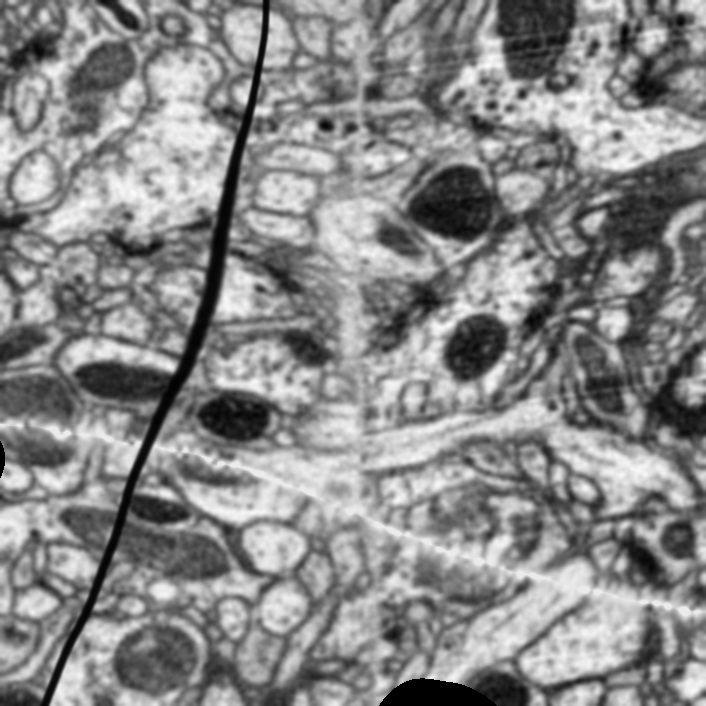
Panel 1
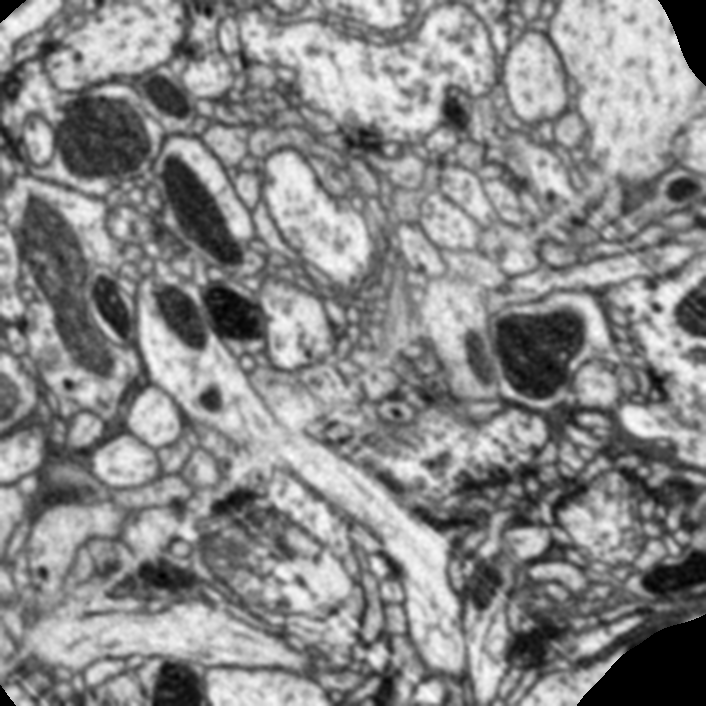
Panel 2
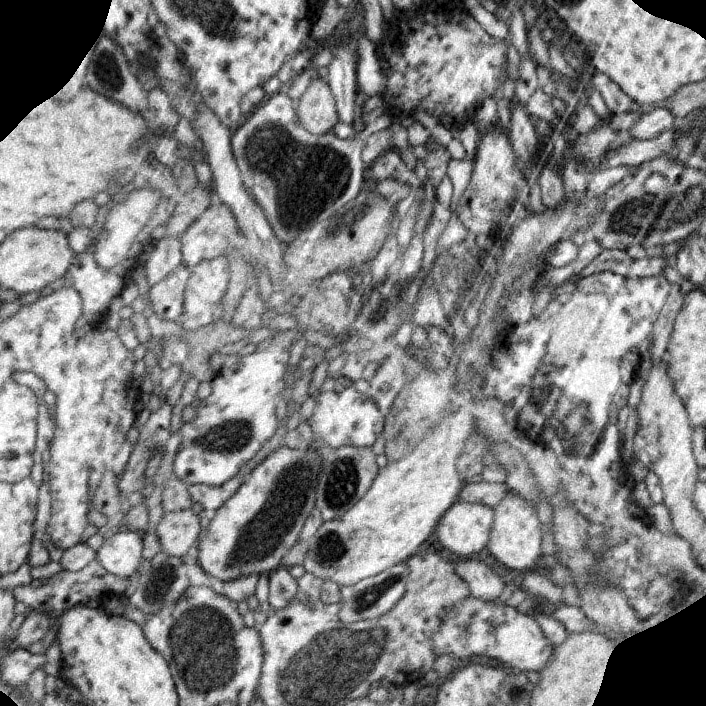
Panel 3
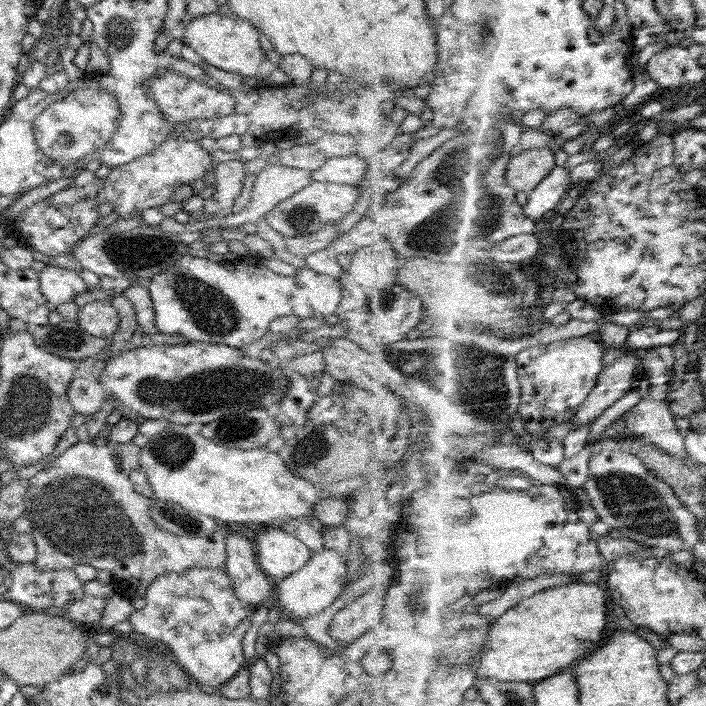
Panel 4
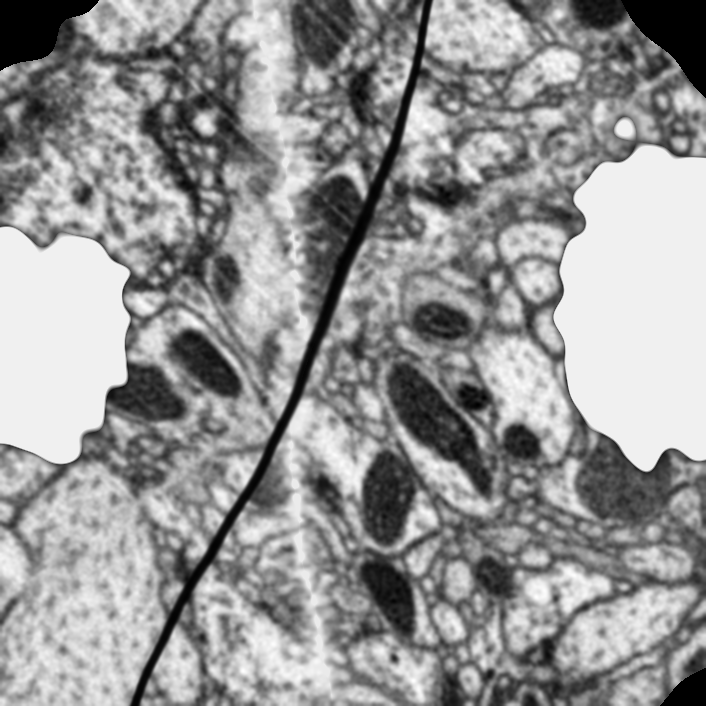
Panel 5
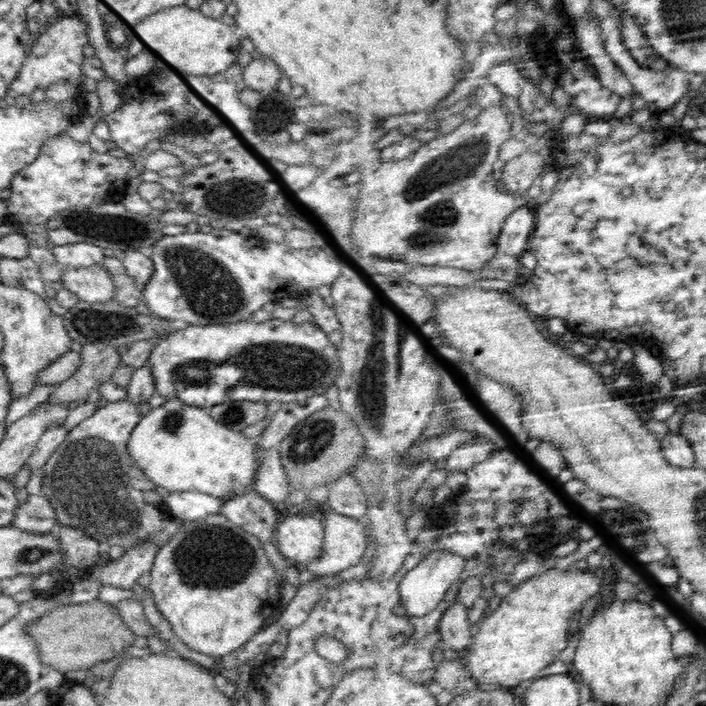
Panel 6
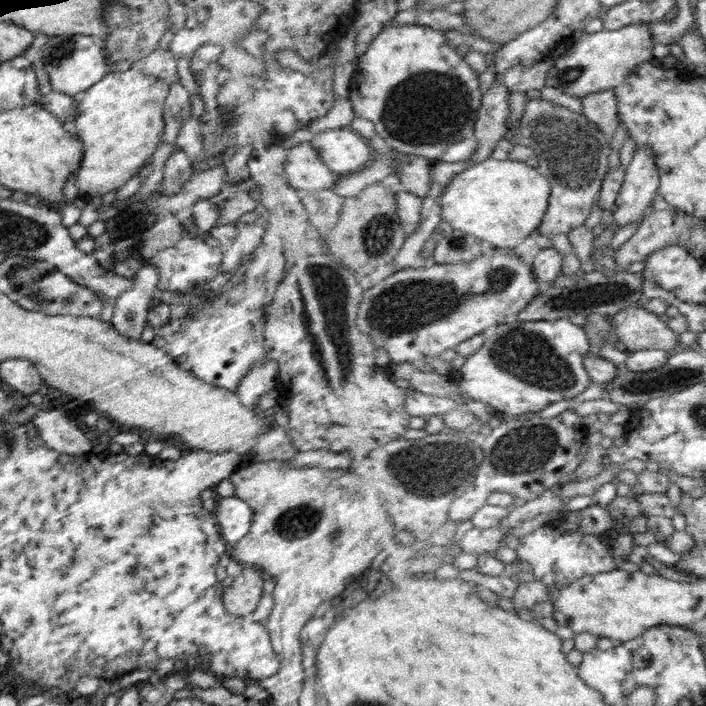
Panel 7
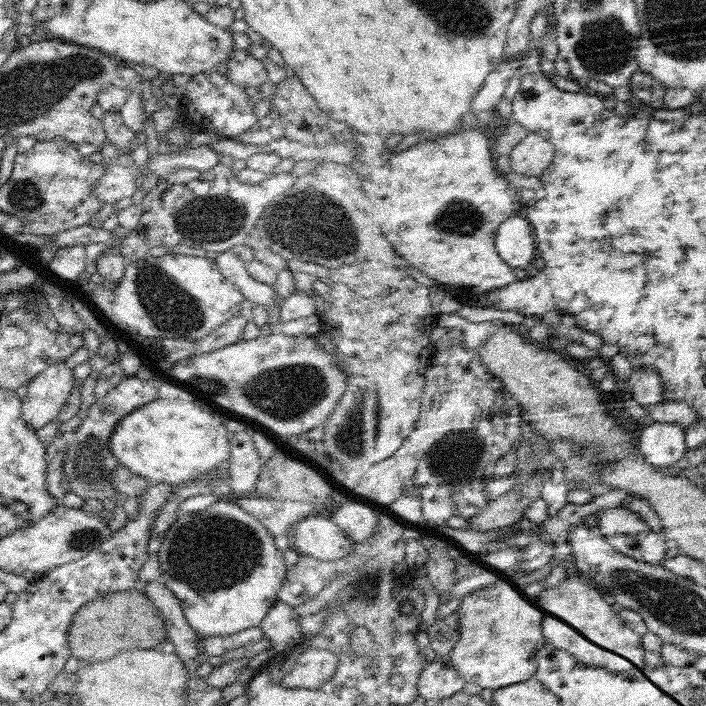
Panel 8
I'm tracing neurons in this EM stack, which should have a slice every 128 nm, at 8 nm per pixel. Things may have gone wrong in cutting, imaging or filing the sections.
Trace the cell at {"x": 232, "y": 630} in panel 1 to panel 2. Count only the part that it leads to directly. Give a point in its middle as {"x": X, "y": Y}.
{"x": 88, "y": 430}

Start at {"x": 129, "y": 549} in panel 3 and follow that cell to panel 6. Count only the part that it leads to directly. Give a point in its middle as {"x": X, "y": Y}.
{"x": 77, "y": 255}

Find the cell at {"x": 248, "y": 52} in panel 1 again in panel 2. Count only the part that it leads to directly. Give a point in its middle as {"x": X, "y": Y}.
{"x": 533, "y": 75}

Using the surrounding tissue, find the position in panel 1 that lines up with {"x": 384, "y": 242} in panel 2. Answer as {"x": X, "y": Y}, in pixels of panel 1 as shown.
{"x": 260, "y": 252}

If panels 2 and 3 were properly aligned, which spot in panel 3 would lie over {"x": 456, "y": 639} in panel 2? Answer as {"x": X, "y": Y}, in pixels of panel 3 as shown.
{"x": 603, "y": 180}

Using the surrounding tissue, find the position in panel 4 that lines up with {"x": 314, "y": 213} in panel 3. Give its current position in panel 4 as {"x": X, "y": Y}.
{"x": 446, "y": 247}

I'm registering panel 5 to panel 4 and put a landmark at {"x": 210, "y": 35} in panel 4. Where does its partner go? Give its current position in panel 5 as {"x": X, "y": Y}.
{"x": 166, "y": 665}

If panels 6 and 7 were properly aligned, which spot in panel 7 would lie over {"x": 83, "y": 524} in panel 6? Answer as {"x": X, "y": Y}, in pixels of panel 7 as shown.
{"x": 559, "y": 102}

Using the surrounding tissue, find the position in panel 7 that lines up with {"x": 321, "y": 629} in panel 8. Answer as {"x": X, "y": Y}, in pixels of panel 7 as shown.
{"x": 301, "y": 70}

